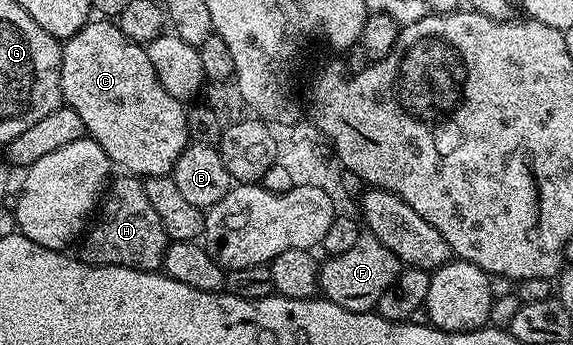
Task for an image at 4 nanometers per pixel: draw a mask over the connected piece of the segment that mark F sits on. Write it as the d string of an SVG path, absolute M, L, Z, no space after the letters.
M368 232L361 233L359 241L348 252L334 254L324 260L326 262L322 261L319 266L320 293L339 304L339 308L360 314L368 314L376 307L379 296L387 292L403 269L403 263L393 255L391 248L379 244L379 240Z

